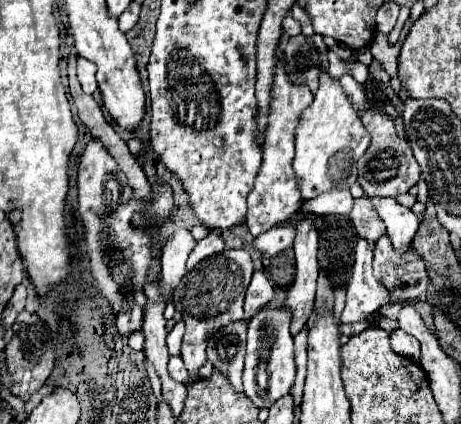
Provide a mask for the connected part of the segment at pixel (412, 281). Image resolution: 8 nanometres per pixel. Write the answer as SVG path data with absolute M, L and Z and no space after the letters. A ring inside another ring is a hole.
M387 236L379 238L375 244L373 272L375 278L391 292L391 296L395 296L389 304L413 302L429 286L421 256L415 250L409 250L405 256L397 254Z

